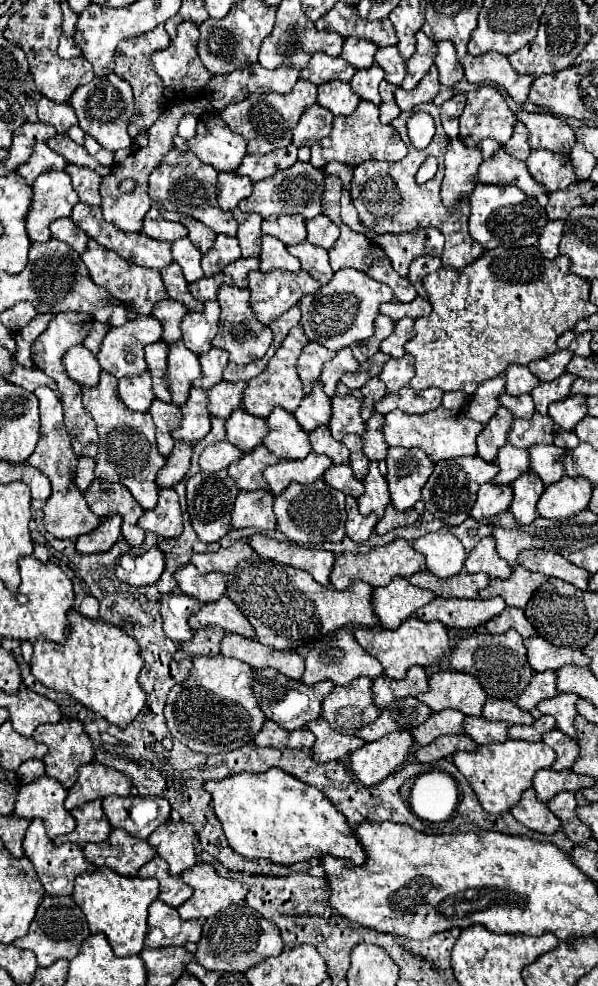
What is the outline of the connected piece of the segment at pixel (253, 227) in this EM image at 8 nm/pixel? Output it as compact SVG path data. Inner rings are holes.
M239 208L233 210L235 220L239 222L239 232L237 232L237 240L241 246L241 252L245 258L249 256L259 256L261 250L261 236L263 236L261 224L263 218L259 214L245 214Z

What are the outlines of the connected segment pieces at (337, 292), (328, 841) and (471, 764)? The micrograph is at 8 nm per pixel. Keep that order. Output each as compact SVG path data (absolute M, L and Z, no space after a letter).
M343 268L335 272L331 282L321 286L319 292L303 296L303 300L299 302L303 314L299 324L307 332L309 342L323 344L325 348L337 352L355 342L369 340L375 334L375 318L379 314L379 304L389 302L391 298L393 292L383 282L373 280L365 272Z
M269 768L267 772L259 774L241 772L223 780L209 780L205 782L205 792L211 796L211 806L223 826L229 846L247 858L267 858L277 864L297 864L301 860L319 858L321 854L349 858L355 864L363 864L365 860L365 852L353 836L353 828L347 824L345 816L337 812L331 800L317 788L303 784L301 780L279 768Z
M507 740L501 744L479 746L477 752L455 752L453 762L471 784L485 812L503 814L503 812L509 812L513 804L519 804L523 790L533 786L533 776L539 770L553 766L555 750L543 742Z

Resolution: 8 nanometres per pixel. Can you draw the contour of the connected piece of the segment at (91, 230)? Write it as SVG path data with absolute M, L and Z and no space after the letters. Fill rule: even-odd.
M75 204L75 210L71 212L71 220L81 228L85 230L89 238L93 238L97 244L117 252L119 256L123 256L125 260L133 262L133 264L139 264L139 266L145 266L145 268L155 268L155 270L163 270L167 268L171 262L173 262L173 256L171 256L171 242L159 242L159 240L153 240L149 236L145 236L143 232L123 232L119 230L117 226L109 224L103 220L101 208L95 205Z

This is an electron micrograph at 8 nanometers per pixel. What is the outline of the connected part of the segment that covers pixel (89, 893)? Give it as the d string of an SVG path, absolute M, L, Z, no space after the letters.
M101 866L91 874L79 874L75 878L73 900L83 910L91 934L103 932L117 956L133 956L143 950L147 934L147 908L159 896L159 884L155 878L127 878L115 870Z

